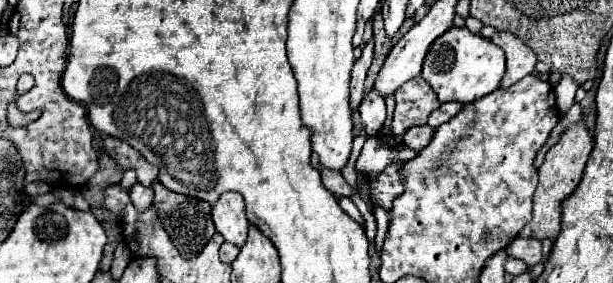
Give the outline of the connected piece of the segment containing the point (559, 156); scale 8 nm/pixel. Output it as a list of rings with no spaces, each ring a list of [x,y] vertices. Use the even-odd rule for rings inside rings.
[[[583,121],[569,125],[555,147],[549,149],[543,165],[539,167],[539,185],[533,195],[533,219],[527,223],[519,237],[533,237],[533,239],[553,239],[561,231],[561,203],[575,191],[581,181],[581,173],[585,163],[593,151],[593,137]]]

